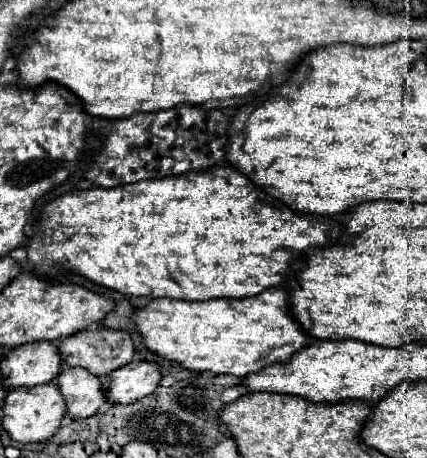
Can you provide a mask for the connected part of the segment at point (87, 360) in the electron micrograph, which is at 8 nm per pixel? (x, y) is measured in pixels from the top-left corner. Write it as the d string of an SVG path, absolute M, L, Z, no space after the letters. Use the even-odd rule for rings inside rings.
M90 327L90 329L84 329L80 333L74 333L72 337L62 339L58 343L58 349L60 349L66 365L70 365L70 367L84 367L90 373L96 373L98 377L104 377L104 375L112 373L114 369L130 363L134 353L136 353L132 335L128 331L108 329L108 327Z

